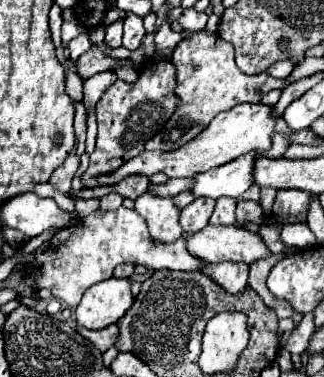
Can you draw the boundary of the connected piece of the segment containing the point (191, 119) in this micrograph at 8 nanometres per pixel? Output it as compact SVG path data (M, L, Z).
M194 33L190 39L182 41L172 57L172 65L176 67L176 95L180 97L180 105L176 107L176 113L168 119L164 129L156 133L148 143L146 149L160 149L160 151L172 151L188 141L192 141L200 131L208 127L208 121L216 117L220 111L228 111L234 105L240 103L260 103L262 95L280 89L284 85L284 79L274 79L268 73L258 75L244 75L234 61L234 49L228 41L224 41L216 33Z

